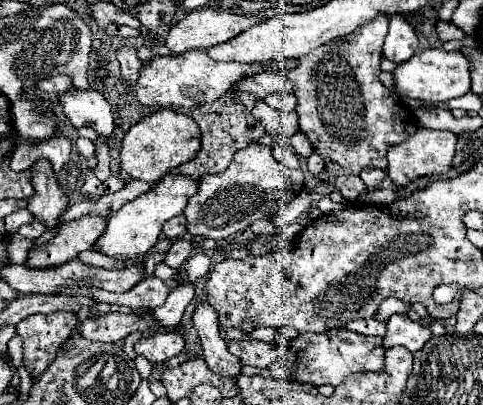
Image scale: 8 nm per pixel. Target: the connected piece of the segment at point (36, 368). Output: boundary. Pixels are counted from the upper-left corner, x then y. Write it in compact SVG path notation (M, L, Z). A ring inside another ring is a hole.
M52 312L34 314L16 324L16 334L24 340L24 368L38 378L50 366L60 346L76 326L76 314Z

